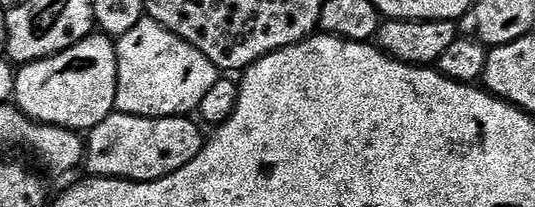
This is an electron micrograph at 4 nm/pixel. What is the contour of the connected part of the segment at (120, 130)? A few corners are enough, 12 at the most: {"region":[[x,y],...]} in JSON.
{"region":[[117,111],[89,130],[92,177],[155,181],[192,163],[199,122]]}

